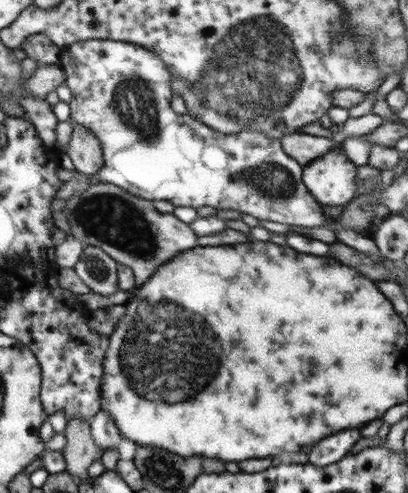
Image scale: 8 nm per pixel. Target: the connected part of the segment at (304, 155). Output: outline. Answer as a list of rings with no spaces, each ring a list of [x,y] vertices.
[[[298,132],[282,136],[281,142],[282,147],[289,153],[290,157],[301,163],[302,167],[305,168],[318,156],[331,151],[336,140]]]

